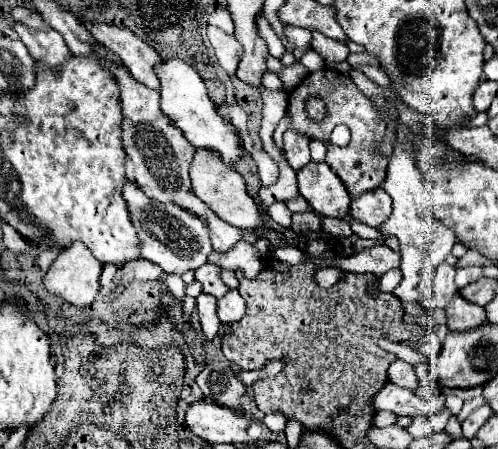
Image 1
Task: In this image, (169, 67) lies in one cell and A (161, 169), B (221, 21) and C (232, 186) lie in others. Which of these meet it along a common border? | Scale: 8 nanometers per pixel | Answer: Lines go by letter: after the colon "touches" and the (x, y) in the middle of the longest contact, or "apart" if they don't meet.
A: touches (173, 123)
B: apart
C: touches (216, 152)

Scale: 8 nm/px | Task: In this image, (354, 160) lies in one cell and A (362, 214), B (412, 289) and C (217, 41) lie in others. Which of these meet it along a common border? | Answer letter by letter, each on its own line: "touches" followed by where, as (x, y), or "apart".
A: touches (366, 191)
B: touches (386, 171)
C: apart

